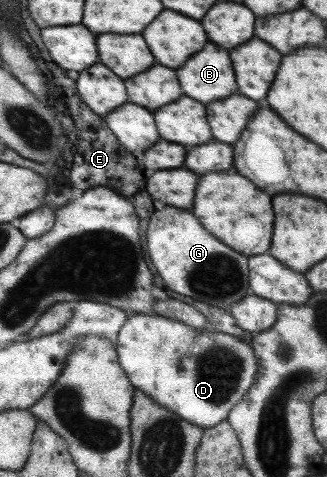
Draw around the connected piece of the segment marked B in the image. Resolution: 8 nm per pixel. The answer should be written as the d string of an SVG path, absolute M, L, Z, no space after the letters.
M208 43L206 51L200 51L194 59L190 59L190 63L186 63L186 67L178 69L182 91L186 91L186 97L198 99L206 105L226 99L228 95L238 92L232 65L228 49Z

